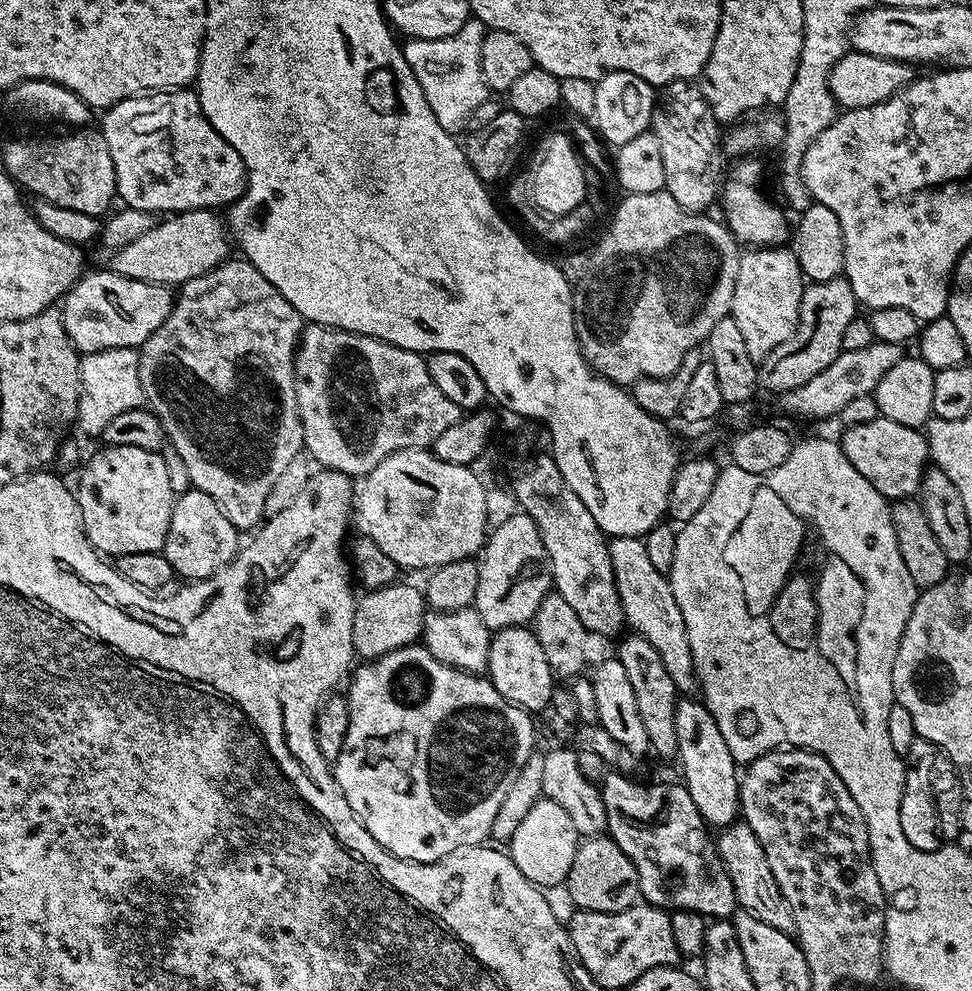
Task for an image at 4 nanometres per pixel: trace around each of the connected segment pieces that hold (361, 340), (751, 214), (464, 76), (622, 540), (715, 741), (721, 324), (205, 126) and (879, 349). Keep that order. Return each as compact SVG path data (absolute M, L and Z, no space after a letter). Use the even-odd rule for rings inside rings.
M309 323L300 333L300 344L296 347L296 397L307 455L321 469L341 472L353 478L367 476L370 470L374 470L374 466L378 466L378 462L382 462L382 458L386 458L398 450L431 449L438 434L442 434L442 430L446 430L446 426L457 424L462 415L462 409L454 402L450 402L450 398L446 398L446 394L442 394L442 390L438 390L438 386L434 386L434 378L430 378L428 373L428 361L421 353L387 344L384 340L375 340L373 336L359 336L357 332L342 332L339 328L328 328L325 324Z
M740 158L735 161L732 169L727 169L722 180L722 195L719 197L719 207L724 207L723 223L729 232L736 237L741 245L752 248L774 248L783 245L790 236L790 220L784 217L784 212L776 204L771 204L760 189L763 182L764 168L756 158Z
M472 16L461 30L451 36L440 39L409 39L403 45L406 62L414 70L414 76L422 86L434 118L447 132L459 133L458 130L465 127L471 111L479 103L489 99L490 89L481 72L482 38L487 31L482 21Z
M611 537L608 540L608 554L625 625L635 635L646 638L646 642L650 642L654 650L658 650L666 671L670 674L670 678L674 678L677 693L695 693L698 681L694 654L690 650L690 638L686 634L686 622L682 618L682 610L678 610L678 598L674 598L671 579L650 563L650 557L646 555L646 546L641 537Z
M696 698L676 701L674 734L678 734L678 746L675 759L680 760L680 768L684 771L682 786L690 798L694 798L694 806L698 806L698 814L702 814L705 825L723 830L737 819L740 810L738 765L718 731L718 722L714 722L712 711L699 699L692 699Z
M731 314L723 316L715 324L714 330L710 330L706 341L707 348L708 352L704 352L703 347L690 350L683 356L678 370L674 370L674 374L670 374L666 378L647 376L636 380L630 385L634 402L638 402L638 406L642 406L642 410L646 410L646 414L656 416L659 420L668 422L671 421L671 416L679 417L682 398L687 386L692 381L694 373L698 371L698 366L702 366L702 362L708 359L714 366L725 405L749 403L753 399L751 396L758 392L758 364L757 361L750 358L750 354L746 351L746 341L742 338L742 330L738 330L738 322L734 322Z
M165 90L151 94L131 96L129 100L123 100L117 104L113 104L111 108L103 113L103 116L104 121L98 124L98 130L104 135L104 141L110 150L110 158L114 158L116 195L121 201L124 199L123 203L127 205L127 207L133 208L134 210L142 210L143 212L151 212L153 214L193 212L195 208L220 210L220 207L223 209L225 206L231 206L232 203L243 194L248 182L248 172L244 168L242 158L238 154L238 150L234 150L234 146L230 146L230 142L226 142L226 138L222 138L222 134L218 134L218 130L214 130L214 126L210 126L210 122L205 118L204 111L200 105L199 95L197 95L195 91Z
M877 339L863 350L844 350L838 354L838 358L834 358L834 362L830 362L830 366L826 366L826 370L821 370L814 378L810 378L806 386L779 393L780 408L788 416L801 416L804 420L839 417L842 409L854 398L875 393L878 382L882 382L882 377L887 371L899 360L903 360L905 355L905 345Z

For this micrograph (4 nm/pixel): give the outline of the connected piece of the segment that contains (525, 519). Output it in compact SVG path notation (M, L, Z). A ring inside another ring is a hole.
M519 510L513 512L513 516L506 517L497 528L495 525L487 533L483 549L478 556L480 569L474 607L478 618L482 618L482 622L490 630L518 628L535 621L542 598L547 596L552 588L552 575L548 573L548 555L542 546L542 534L538 534L534 518Z

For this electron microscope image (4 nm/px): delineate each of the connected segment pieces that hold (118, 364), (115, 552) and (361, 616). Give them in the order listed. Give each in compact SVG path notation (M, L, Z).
M134 348L89 352L80 357L80 401L76 424L88 436L99 437L115 415L145 403L140 385L140 353Z
M107 445L101 449L85 462L80 481L74 484L89 542L108 558L161 551L174 499L163 455L134 445Z
M397 582L365 591L356 601L351 644L353 653L365 661L385 656L390 650L415 643L424 630L428 613L427 601L419 585Z

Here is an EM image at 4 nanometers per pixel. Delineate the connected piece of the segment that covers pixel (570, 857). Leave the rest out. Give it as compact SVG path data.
M541 798L534 802L534 806L530 806L526 818L522 818L518 830L514 830L510 841L510 855L514 866L518 866L522 874L526 874L530 883L549 890L555 884L563 885L567 881L570 866L574 866L577 843L578 834L566 810L562 810L558 802Z

